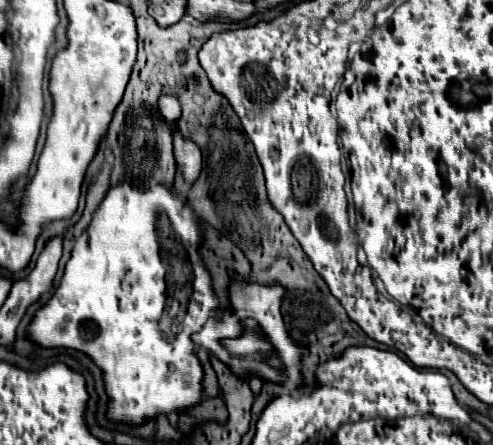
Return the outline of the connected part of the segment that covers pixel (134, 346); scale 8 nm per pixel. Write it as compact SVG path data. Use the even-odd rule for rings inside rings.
M130 184L110 188L90 226L76 240L58 290L52 300L36 312L28 326L28 336L36 344L44 348L76 348L88 354L104 370L106 392L112 400L108 416L116 422L140 424L156 414L190 408L200 400L202 366L194 356L190 334L198 332L208 316L218 308L210 274L198 258L200 242L202 234L198 218L194 218L194 214L176 200L170 190L166 194L164 186L150 188L148 192L138 192ZM164 310L166 326L162 332L160 320Z

